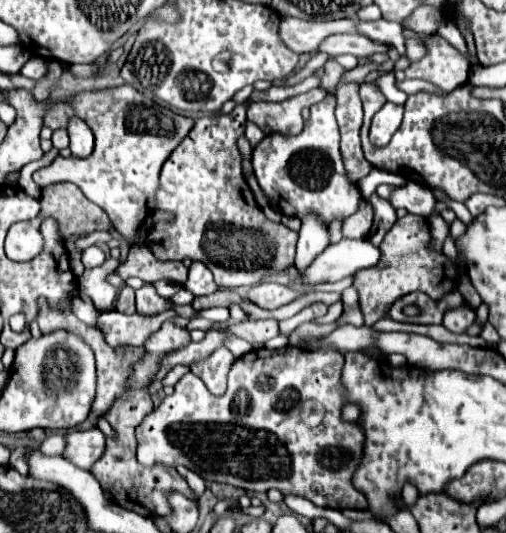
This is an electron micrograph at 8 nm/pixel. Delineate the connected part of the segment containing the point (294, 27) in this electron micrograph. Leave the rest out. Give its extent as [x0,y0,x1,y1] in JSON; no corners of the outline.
[279,18,355,54]

